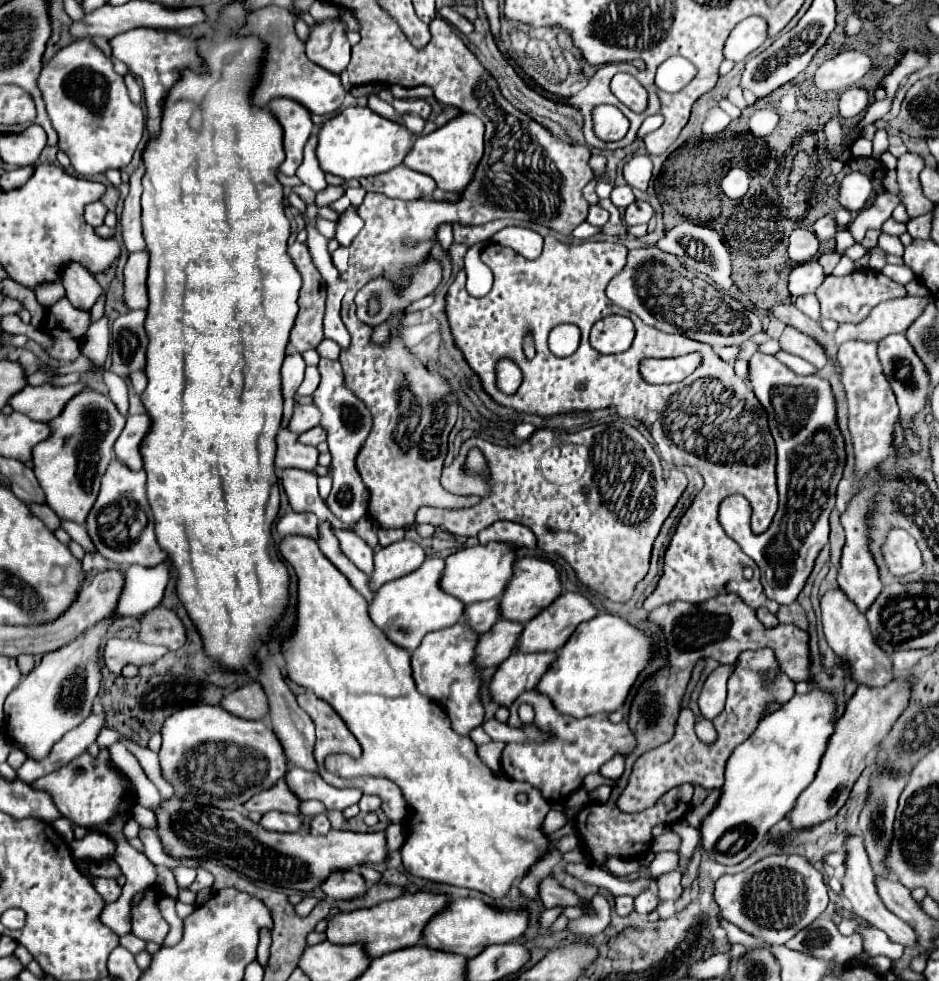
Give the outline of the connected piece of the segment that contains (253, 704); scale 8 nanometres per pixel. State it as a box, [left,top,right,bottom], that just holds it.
[220,683,268,719]

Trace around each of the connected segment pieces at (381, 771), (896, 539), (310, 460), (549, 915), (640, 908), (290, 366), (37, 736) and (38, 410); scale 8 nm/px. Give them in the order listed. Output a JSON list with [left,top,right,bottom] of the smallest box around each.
[[280,537,578,899],[882,529,923,577],[276,429,318,471],[540,907,562,933],[634,889,658,915],[282,351,304,425],[4,619,112,759],[8,383,84,421]]

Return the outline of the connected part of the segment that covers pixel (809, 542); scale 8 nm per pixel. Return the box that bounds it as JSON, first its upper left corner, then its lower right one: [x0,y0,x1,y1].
[720,353,846,605]

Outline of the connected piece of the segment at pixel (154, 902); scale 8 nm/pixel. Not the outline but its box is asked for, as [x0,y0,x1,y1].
[132,885,168,945]

